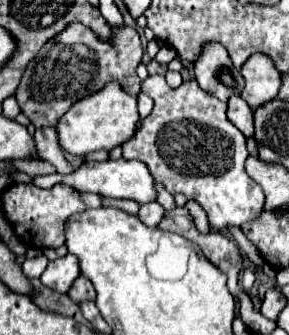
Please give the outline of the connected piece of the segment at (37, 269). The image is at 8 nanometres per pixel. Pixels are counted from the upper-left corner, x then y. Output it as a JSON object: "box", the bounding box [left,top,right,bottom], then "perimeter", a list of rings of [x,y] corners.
{"box":[23,256,47,278],"perimeter":[[[39,256],[39,258],[33,258],[33,260],[25,260],[23,262],[23,274],[27,278],[39,278],[47,266],[47,258],[45,256]]]}

